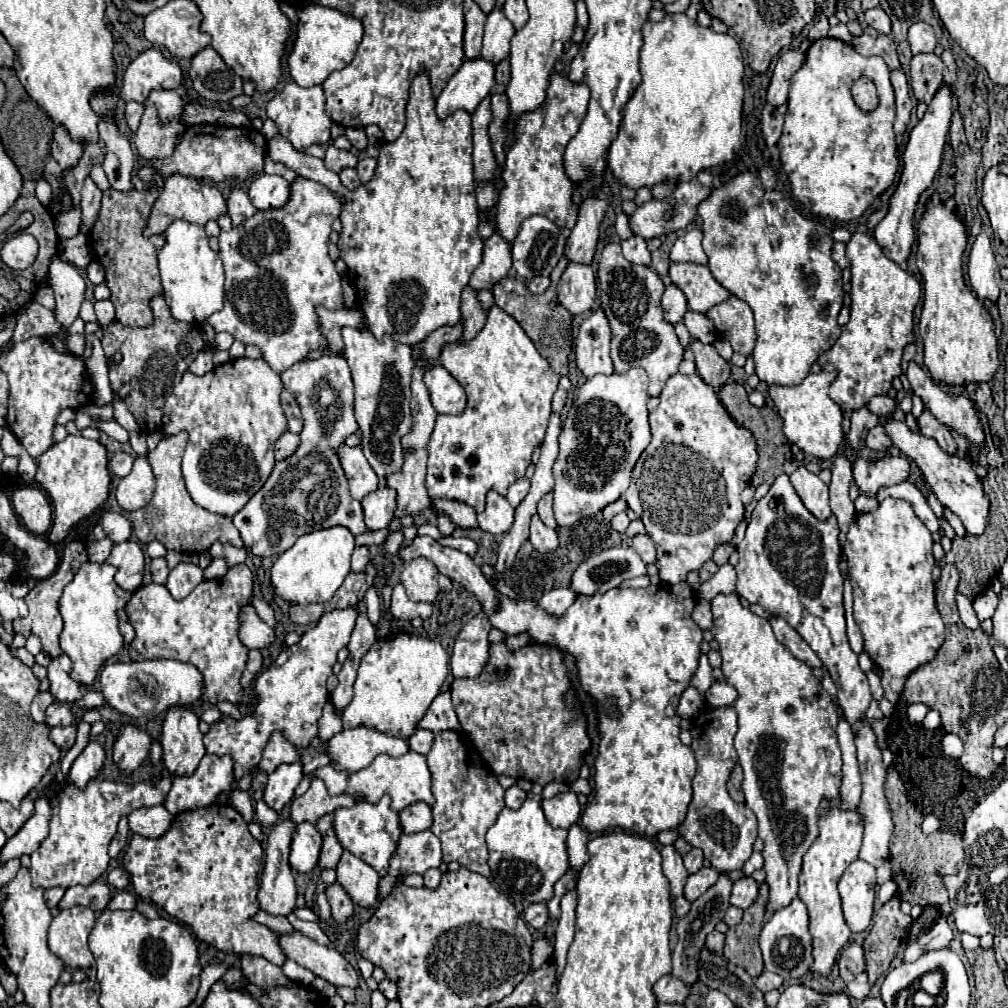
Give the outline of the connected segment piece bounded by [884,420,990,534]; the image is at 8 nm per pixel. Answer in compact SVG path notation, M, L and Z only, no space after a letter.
M886 420L884 428L892 438L892 444L918 464L918 468L926 476L926 482L932 486L932 492L936 494L940 504L950 508L954 514L958 514L964 528L970 534L982 534L986 528L990 504L988 504L988 498L984 496L984 488L980 484L978 474L970 468L970 456L966 458L958 458L956 454L948 456L934 440L928 440L920 432L912 432L904 422L898 422L898 420Z

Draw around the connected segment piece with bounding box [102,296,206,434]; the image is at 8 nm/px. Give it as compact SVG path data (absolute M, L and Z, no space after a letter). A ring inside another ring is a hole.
M162 296L152 298L150 306L154 310L152 326L130 328L114 320L106 326L102 338L102 348L106 356L112 356L116 350L122 352L122 362L110 366L110 386L114 394L126 402L126 406L130 408L132 416L136 418L144 434L160 430L164 416L162 408L172 392L174 378L178 376L180 380L186 368L194 362L194 358L202 350L206 350L206 342L202 340L202 330L196 324L176 320ZM192 326L194 326L194 348L192 348Z

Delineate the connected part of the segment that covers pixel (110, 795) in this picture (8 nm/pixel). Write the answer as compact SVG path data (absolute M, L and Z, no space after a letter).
M168 772L136 784L90 780L84 790L68 786L64 792L60 792L52 802L54 812L50 820L50 834L32 854L30 874L34 888L70 888L74 884L92 884L96 878L100 878L108 870L108 844L116 834L120 816L142 806L164 804L172 780L174 774Z

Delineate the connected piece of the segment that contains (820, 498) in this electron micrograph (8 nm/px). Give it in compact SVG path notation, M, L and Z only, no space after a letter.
M800 466L796 472L790 474L790 482L798 496L802 498L804 506L820 520L828 518L832 514L830 500L828 500L828 486L812 472L808 472L804 466Z

